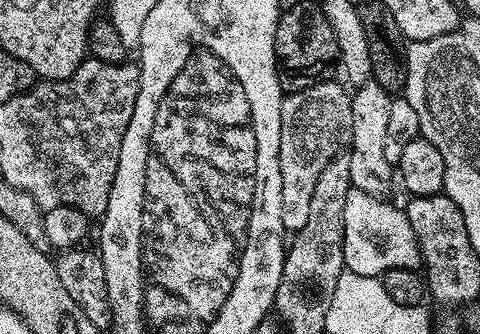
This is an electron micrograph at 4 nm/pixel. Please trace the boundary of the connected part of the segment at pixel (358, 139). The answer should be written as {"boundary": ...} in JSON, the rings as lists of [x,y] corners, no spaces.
{"boundary":[[[372,81],[364,83],[362,87],[356,88],[352,92],[351,113],[353,114],[353,125],[349,128],[349,138],[347,140],[347,154],[351,161],[351,184],[356,190],[375,195],[378,197],[388,196],[388,191],[392,189],[393,183],[395,187],[395,165],[391,161],[387,161],[387,157],[383,157],[385,152],[387,138],[387,120],[391,109],[391,101],[394,96],[383,90],[378,83]]]}

